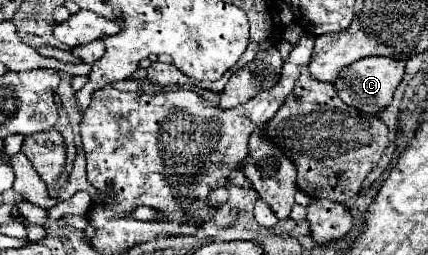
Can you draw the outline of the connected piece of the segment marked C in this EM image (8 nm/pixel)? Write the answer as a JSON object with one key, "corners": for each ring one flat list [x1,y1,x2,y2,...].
{"corners":[[361,58,361,62,353,62,353,66,347,66,341,70,335,88,339,92,339,98,347,102,349,106,367,112,377,114,381,108,389,106,393,100,393,92,403,80,405,74,405,62,393,60,393,58]]}

